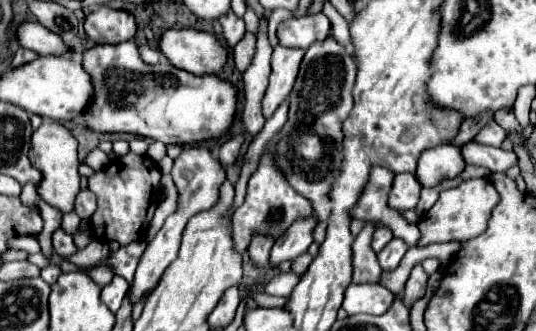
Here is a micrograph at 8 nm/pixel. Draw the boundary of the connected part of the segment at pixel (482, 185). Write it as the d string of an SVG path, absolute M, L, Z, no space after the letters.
M475 178L461 182L457 188L443 190L439 194L439 200L427 210L427 214L421 216L419 220L419 230L421 230L421 242L419 246L427 246L431 242L465 242L469 238L479 236L489 222L493 206L499 202L499 194L495 192L493 184L487 178Z

